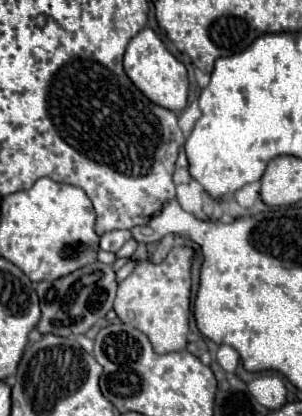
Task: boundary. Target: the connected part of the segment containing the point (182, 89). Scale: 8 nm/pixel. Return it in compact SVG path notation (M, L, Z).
M145 27L143 31L139 31L131 43L127 45L125 57L123 57L123 65L125 65L125 73L129 75L129 79L133 81L133 85L155 105L161 105L169 111L181 113L187 105L187 69L183 63L179 63L165 47L165 43L159 39L159 35L151 29Z

